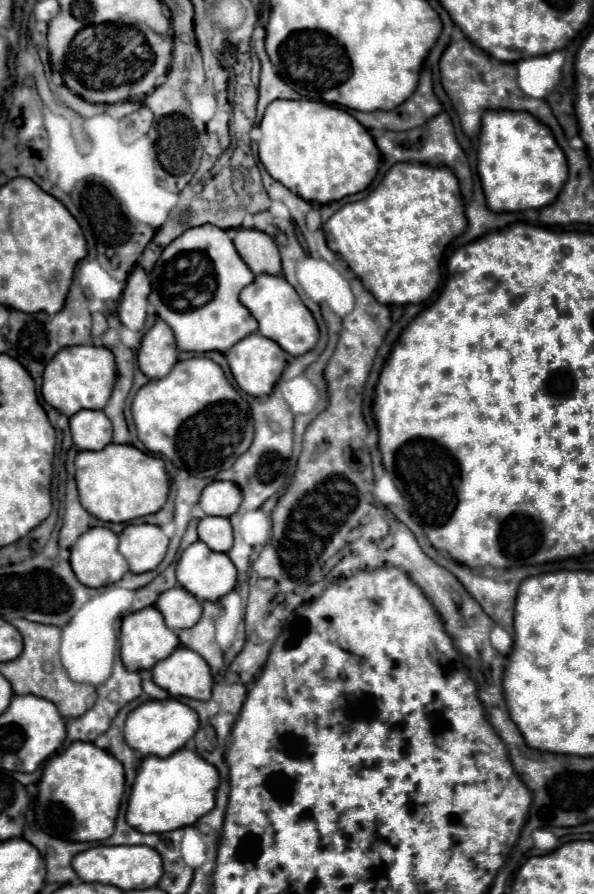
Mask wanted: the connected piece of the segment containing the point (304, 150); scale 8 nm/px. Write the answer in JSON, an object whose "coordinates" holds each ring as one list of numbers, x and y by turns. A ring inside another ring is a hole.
{"coordinates":[[274,100,268,104,264,118,260,122,262,138,258,142,258,158,264,164,266,172,284,184,290,192,296,192,302,200,328,204,334,200,342,200,344,196,358,194,366,190,374,176,378,174,380,152,370,136,370,132,352,118,346,110,314,102,314,100]]}

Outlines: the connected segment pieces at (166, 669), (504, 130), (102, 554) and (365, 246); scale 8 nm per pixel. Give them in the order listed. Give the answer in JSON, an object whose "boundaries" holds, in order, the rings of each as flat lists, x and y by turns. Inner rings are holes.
{"boundaries":[[[178,646,168,658,152,668,154,682,170,696,208,700,212,694,212,672,206,660,190,648]],[[486,112,482,118,482,132,480,132,480,148,478,148,478,176,482,182,482,190,486,196,488,208,492,212,522,212,530,208,544,208,556,200,562,186,568,178,568,166,564,152,556,144,548,126,540,124,528,112]],[[93,527,84,532,70,548,70,564,80,584,102,588,118,582,128,564,118,552,118,536,106,527]],[[398,162,386,172,370,196,352,204,344,204,324,224,324,234,328,248,346,260,350,270,362,280,366,290,370,290,380,304,422,304,432,296,440,282,440,276,428,276,428,256,440,258,446,246,458,238,466,226,468,222,464,216,464,200,458,180,448,166],[368,252,380,252,380,256,376,256,376,260,368,260]]]}

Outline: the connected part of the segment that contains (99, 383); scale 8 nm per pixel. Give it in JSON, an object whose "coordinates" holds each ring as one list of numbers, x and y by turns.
{"coordinates":[[72,346,58,352,44,370,44,384,42,384,42,398,56,408,60,414,68,418,76,412,88,410,102,410,112,394,112,386,116,380,116,364,114,356,108,348,102,346]]}

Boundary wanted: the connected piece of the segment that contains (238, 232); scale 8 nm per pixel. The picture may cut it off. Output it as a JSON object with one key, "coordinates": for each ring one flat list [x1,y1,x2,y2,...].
{"coordinates":[[232,228,228,230,240,258,248,268,258,274,278,274,280,272,280,252,272,236,254,228]]}

